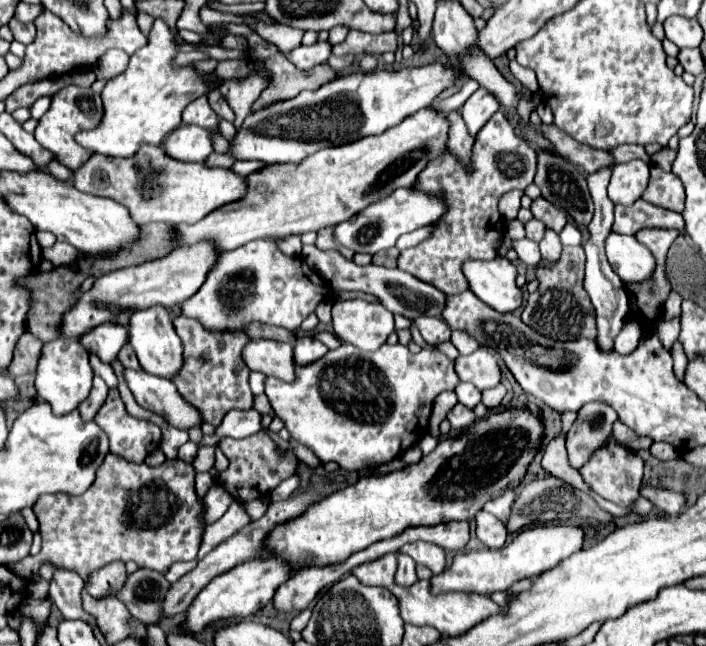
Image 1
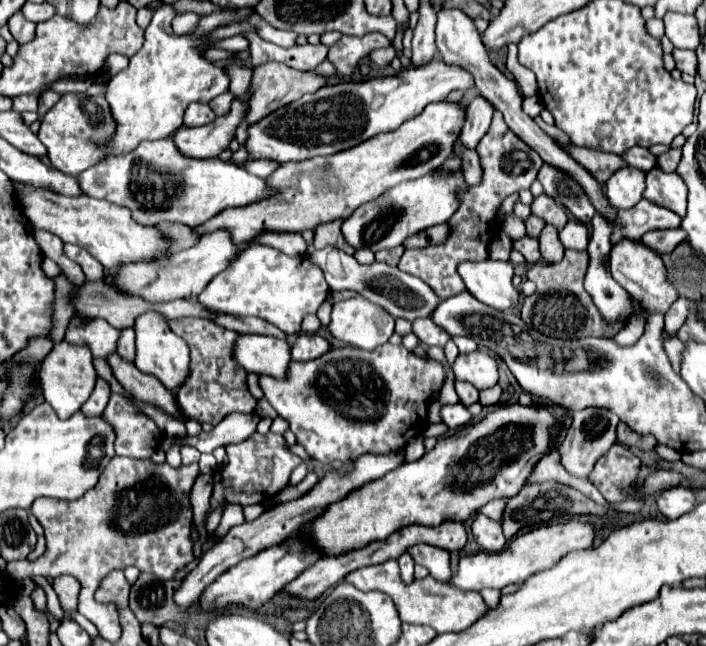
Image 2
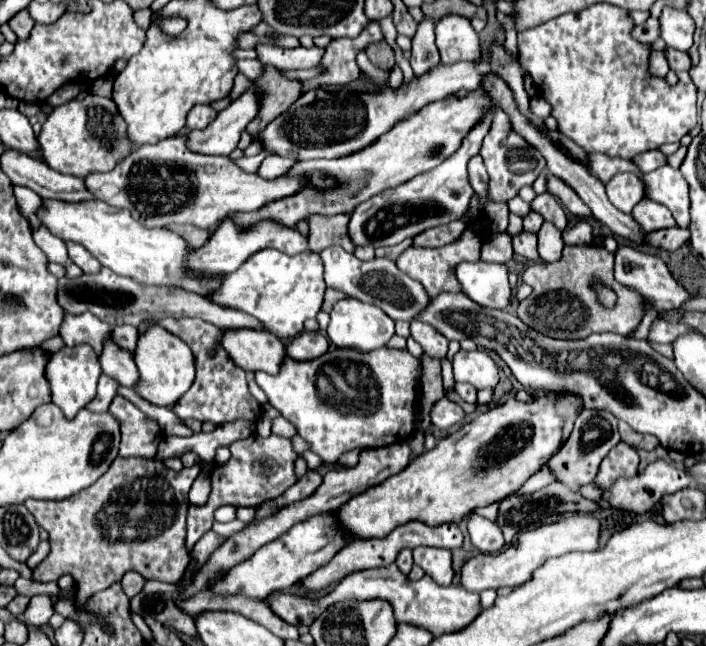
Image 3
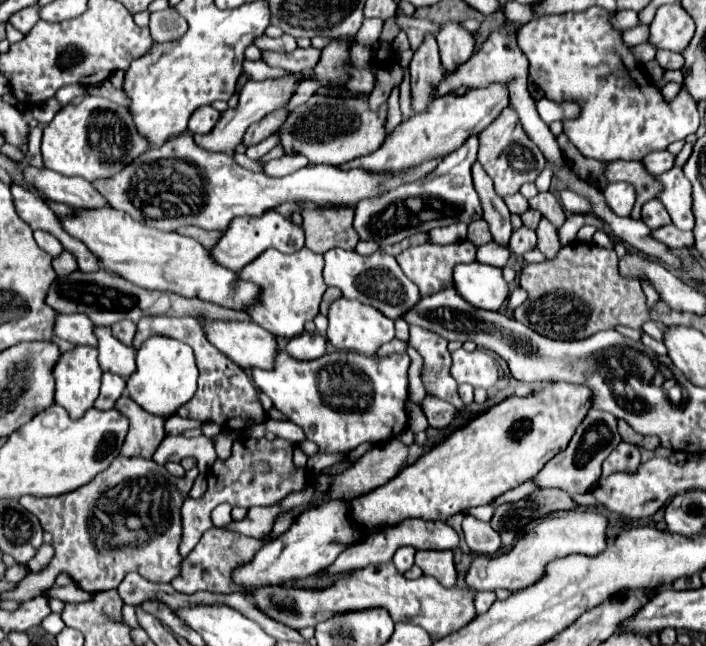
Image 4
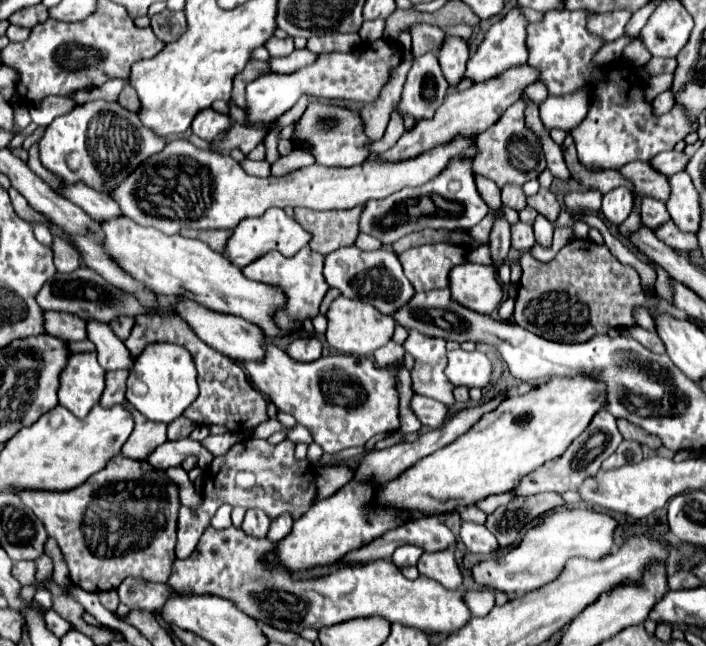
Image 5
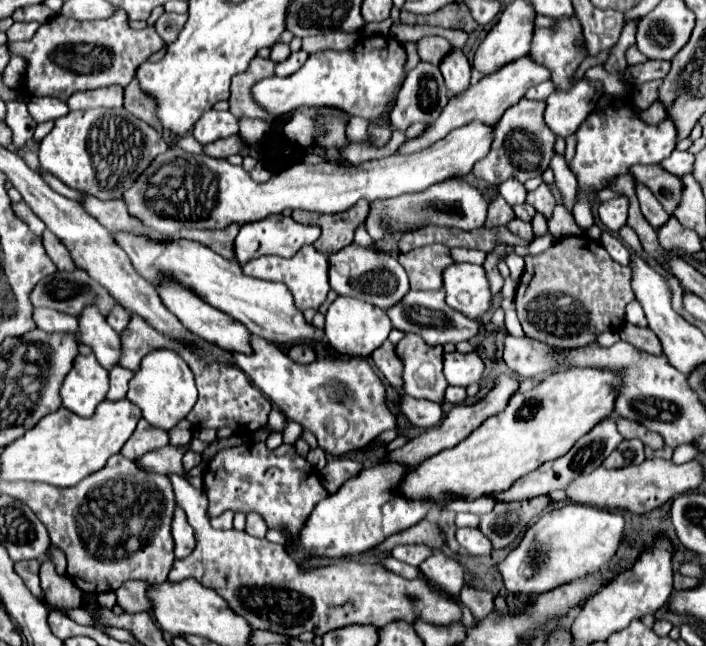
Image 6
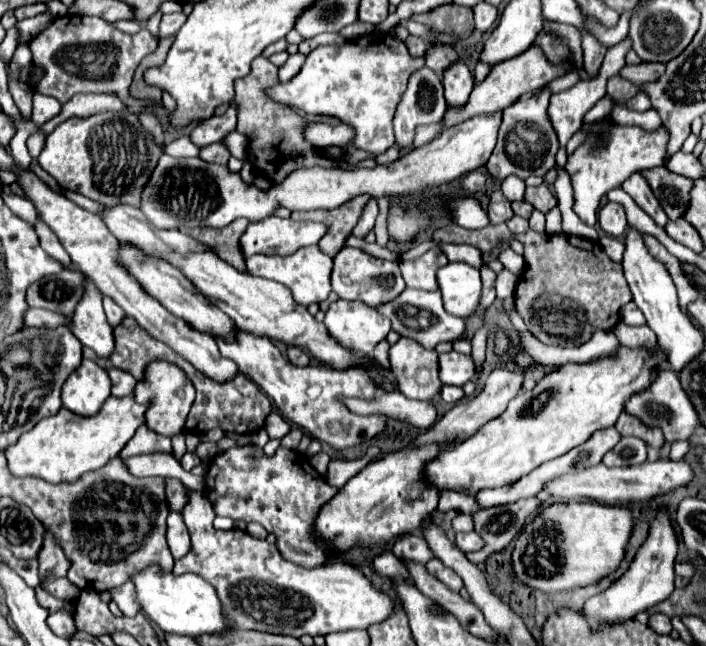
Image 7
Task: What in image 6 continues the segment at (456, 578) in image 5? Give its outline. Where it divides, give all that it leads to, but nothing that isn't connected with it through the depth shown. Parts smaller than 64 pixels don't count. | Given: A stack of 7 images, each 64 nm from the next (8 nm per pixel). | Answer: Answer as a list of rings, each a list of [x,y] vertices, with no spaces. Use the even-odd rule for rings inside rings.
[[[436,552],[424,564],[420,564],[420,570],[450,594],[460,594],[464,586],[464,574],[460,572],[460,568],[456,568],[456,564],[452,564],[452,560],[444,560],[442,552]]]

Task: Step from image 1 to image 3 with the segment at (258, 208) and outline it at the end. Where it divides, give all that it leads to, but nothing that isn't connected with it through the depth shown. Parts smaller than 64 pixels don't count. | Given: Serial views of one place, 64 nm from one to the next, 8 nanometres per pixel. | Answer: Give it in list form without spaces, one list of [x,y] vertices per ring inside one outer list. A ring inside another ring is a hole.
[[[474,90],[466,96],[446,96],[438,102],[430,102],[424,108],[420,108],[416,114],[410,114],[408,118],[400,120],[390,132],[380,136],[372,148],[364,148],[364,152],[356,152],[356,156],[346,156],[344,160],[312,160],[312,162],[298,162],[288,176],[300,176],[304,172],[322,170],[326,174],[332,174],[340,178],[340,188],[330,192],[318,192],[314,188],[304,188],[296,196],[288,200],[276,200],[276,204],[266,204],[260,208],[260,212],[244,212],[240,216],[232,216],[238,226],[252,226],[258,220],[272,218],[284,226],[296,226],[298,220],[308,220],[312,214],[350,214],[358,200],[368,200],[370,196],[380,194],[382,190],[396,188],[404,180],[410,180],[412,176],[418,176],[420,172],[436,168],[440,160],[446,160],[452,152],[456,152],[464,140],[464,136],[484,118],[486,112],[492,112],[496,108],[494,100],[486,90]]]

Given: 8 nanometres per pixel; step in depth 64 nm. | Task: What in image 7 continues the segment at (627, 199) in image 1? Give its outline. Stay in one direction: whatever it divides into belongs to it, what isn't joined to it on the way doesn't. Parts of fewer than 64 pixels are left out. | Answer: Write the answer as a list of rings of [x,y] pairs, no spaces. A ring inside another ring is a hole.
[[[608,202],[600,208],[598,212],[598,222],[600,222],[600,228],[608,234],[608,236],[624,236],[626,228],[628,228],[628,222],[626,222],[626,214],[624,214],[624,208],[620,204],[614,204],[614,202]]]

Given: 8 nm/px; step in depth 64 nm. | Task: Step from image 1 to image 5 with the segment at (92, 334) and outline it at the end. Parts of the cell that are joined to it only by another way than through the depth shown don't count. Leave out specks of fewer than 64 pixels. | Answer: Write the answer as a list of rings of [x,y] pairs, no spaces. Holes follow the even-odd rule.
[[[44,312],[44,330],[56,338],[74,342],[74,340],[86,340],[84,320],[78,316],[68,316],[68,312]]]

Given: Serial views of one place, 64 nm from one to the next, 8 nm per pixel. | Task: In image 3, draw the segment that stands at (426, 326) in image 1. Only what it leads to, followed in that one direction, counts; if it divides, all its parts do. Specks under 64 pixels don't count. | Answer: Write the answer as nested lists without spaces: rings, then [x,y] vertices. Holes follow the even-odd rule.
[[[414,320],[410,324],[412,338],[422,346],[426,356],[442,362],[446,358],[446,352],[448,352],[448,340],[444,336],[440,336],[440,332],[436,332],[432,328],[426,328],[426,326],[428,324],[420,324],[418,320]]]

